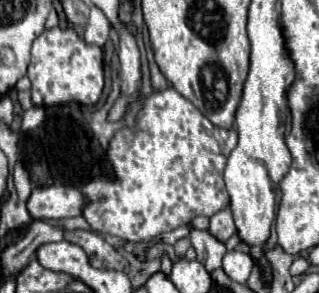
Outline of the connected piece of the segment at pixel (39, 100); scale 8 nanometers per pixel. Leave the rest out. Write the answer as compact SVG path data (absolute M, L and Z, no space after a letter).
M48 29L36 37L32 45L32 61L28 65L28 79L32 81L32 101L39 107L52 107L78 99L83 105L98 103L104 73L102 73L102 49L86 45L74 29Z

